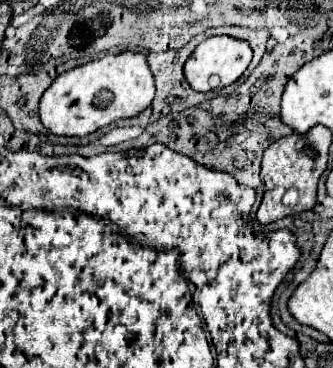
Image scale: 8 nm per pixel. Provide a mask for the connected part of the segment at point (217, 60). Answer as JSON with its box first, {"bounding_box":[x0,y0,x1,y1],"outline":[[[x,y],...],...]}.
{"bounding_box":[184,36,252,92],"outline":[[[212,36],[206,38],[196,46],[196,50],[190,54],[190,58],[184,64],[184,76],[192,90],[196,92],[208,92],[208,90],[218,90],[224,86],[230,86],[236,82],[244,70],[248,68],[252,60],[252,48],[244,40],[236,40],[230,36]]]}

